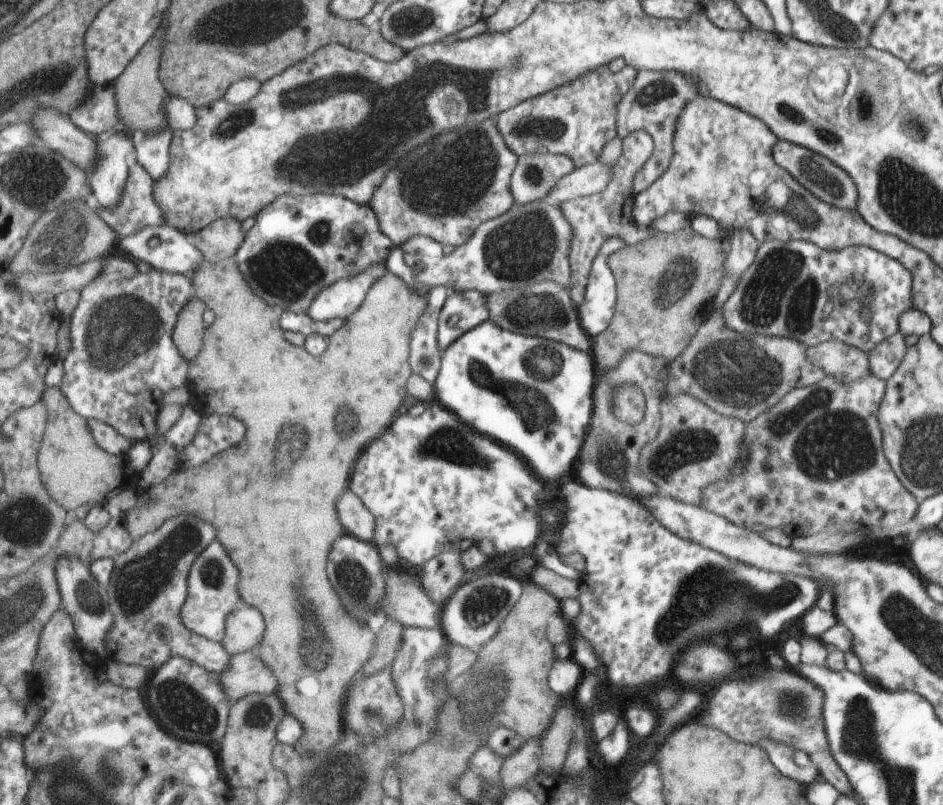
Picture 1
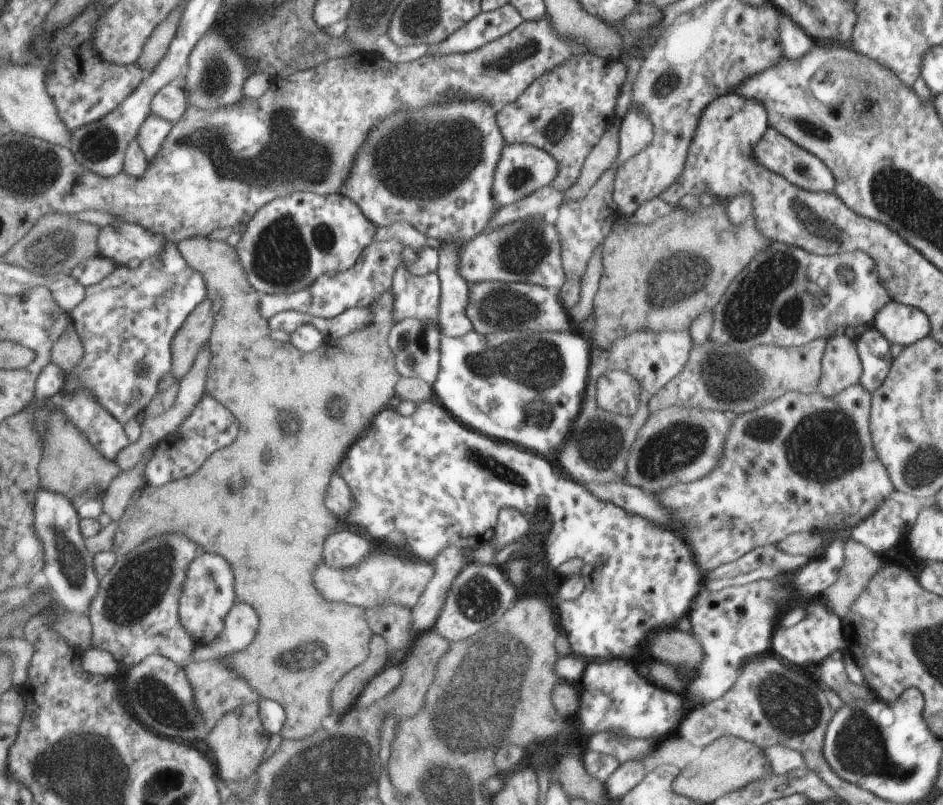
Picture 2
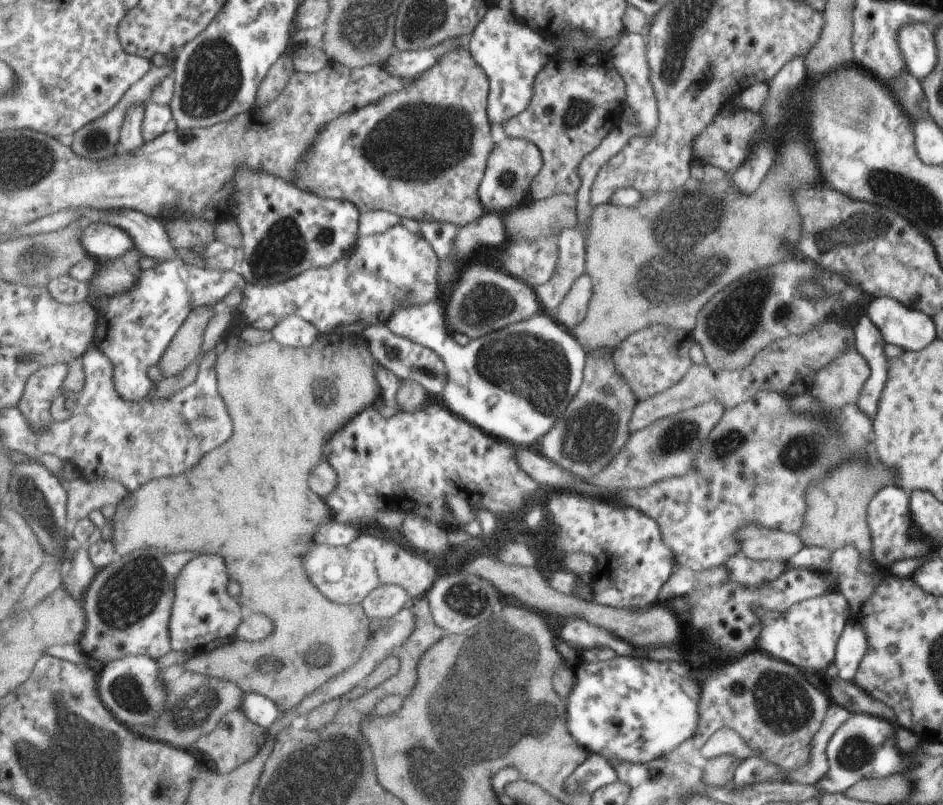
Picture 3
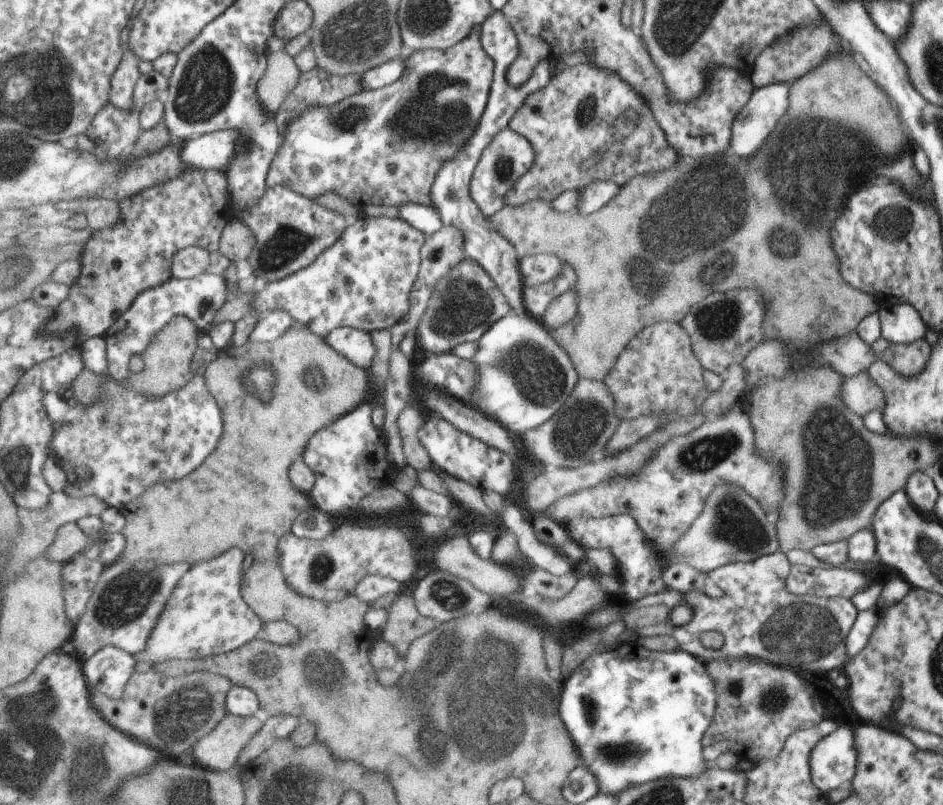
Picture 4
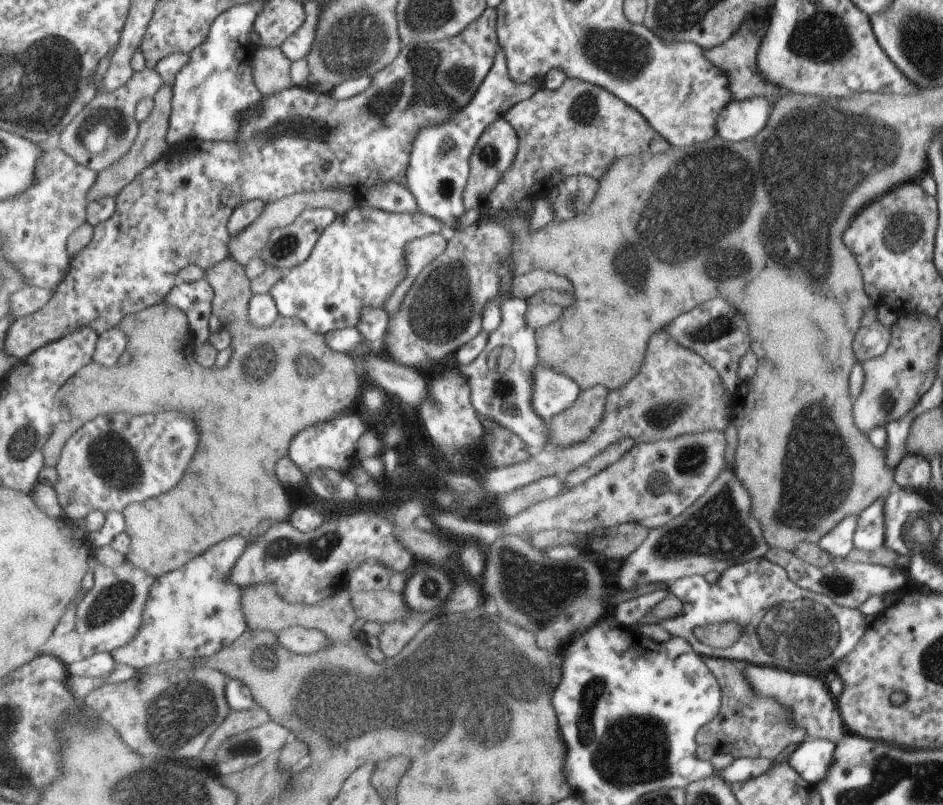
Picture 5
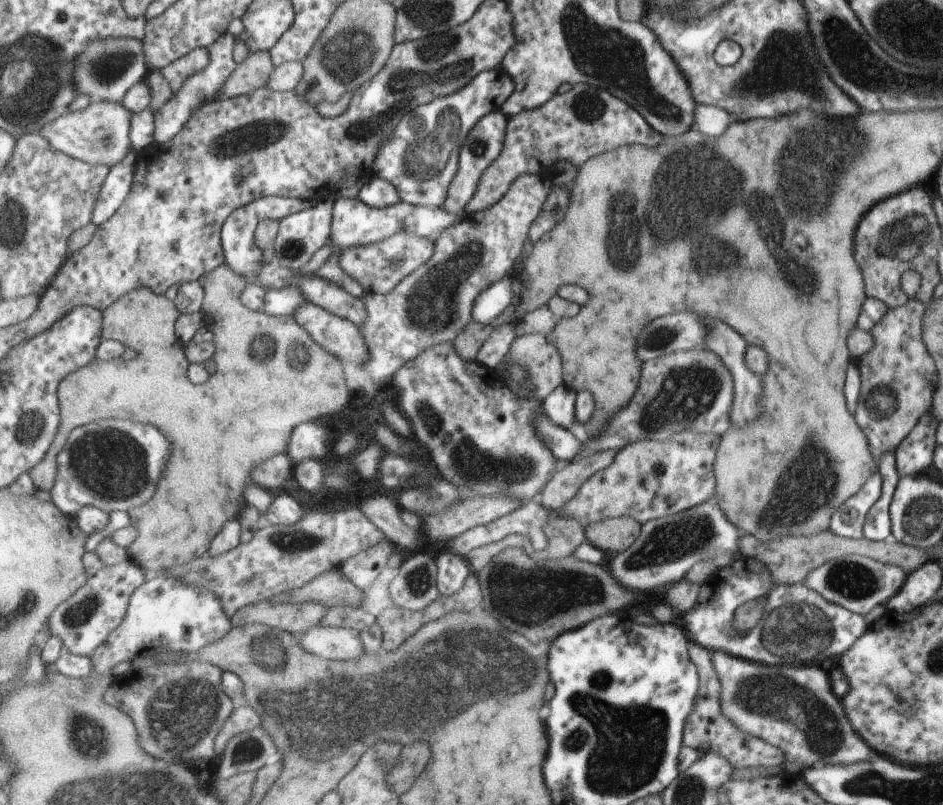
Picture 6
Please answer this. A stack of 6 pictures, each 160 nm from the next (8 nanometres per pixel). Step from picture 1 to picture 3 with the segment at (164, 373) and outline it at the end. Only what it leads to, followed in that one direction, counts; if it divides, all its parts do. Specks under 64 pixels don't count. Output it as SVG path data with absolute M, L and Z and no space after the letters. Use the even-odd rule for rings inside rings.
M81 208L83 217L91 221L103 220L125 230L135 238L136 248L158 264L143 272L136 286L125 295L104 295L100 297L98 328L93 342L110 360L114 367L114 382L117 393L127 401L141 401L149 396L155 383L149 380L147 370L156 366L173 336L179 332L189 312L200 307L220 308L225 296L238 287L244 287L245 280L234 271L203 269L187 265L180 249L173 244L167 228L156 218L133 210L103 212Z

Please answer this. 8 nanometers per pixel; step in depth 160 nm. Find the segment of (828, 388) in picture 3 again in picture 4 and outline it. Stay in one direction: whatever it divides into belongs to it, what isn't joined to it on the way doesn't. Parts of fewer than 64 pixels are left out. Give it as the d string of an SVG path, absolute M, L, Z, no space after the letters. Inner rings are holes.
M866 371L844 377L841 400L858 416L877 408L883 409L885 405L884 393Z

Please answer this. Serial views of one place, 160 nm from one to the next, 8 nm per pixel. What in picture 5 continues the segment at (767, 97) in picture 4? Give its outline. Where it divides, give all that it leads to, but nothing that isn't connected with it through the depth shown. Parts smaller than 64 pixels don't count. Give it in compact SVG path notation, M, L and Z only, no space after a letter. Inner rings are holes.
M755 96L748 100L731 100L717 116L717 135L729 142L739 142L755 136L771 114L773 98Z

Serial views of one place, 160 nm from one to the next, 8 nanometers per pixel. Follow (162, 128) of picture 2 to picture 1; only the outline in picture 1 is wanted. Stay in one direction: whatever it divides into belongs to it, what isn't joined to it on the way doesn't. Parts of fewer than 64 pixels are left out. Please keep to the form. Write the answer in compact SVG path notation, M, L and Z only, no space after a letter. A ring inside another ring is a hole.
M163 129L158 133L137 134L134 137L137 162L145 167L145 170L155 181L163 180L168 173L173 139L172 129Z

